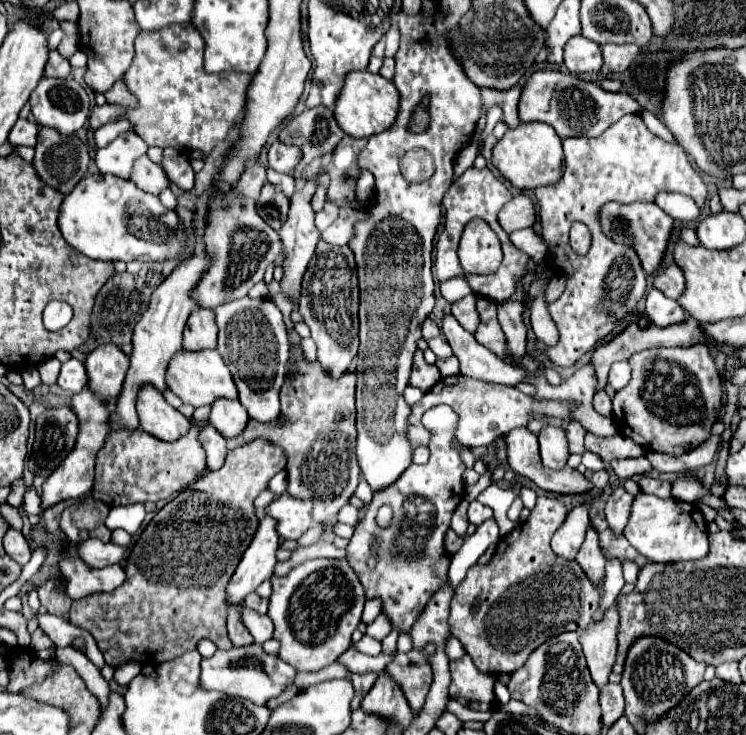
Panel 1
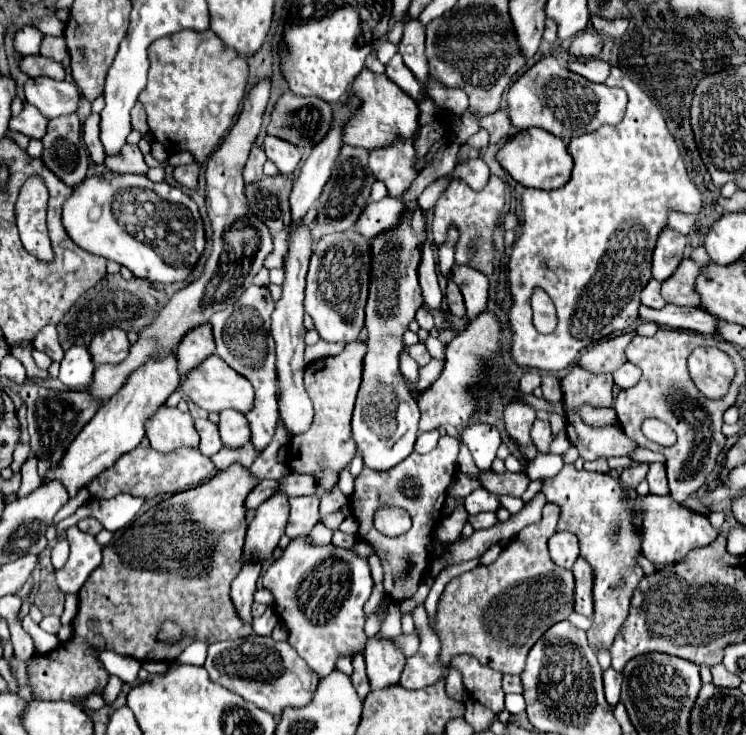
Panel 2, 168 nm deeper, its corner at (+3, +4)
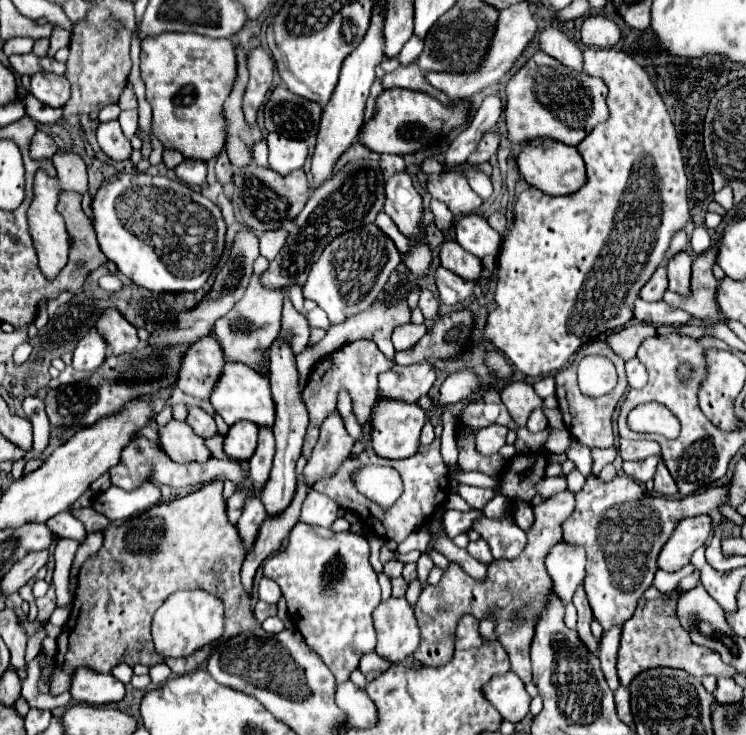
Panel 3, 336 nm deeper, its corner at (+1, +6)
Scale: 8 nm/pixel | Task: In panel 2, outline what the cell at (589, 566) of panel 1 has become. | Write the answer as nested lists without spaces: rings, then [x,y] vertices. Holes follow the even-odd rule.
[[[584,558],[576,560],[576,566],[572,568],[576,578],[576,612],[584,616],[592,616],[592,566],[584,562]]]

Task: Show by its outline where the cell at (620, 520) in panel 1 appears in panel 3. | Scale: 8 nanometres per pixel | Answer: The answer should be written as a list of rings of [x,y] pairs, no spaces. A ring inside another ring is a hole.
[[[648,456],[638,462],[624,462],[624,472],[630,478],[654,478],[658,462],[660,462],[660,456]]]

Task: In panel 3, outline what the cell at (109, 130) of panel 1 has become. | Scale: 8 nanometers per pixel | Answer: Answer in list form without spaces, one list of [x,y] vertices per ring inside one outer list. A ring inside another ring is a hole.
[[[138,108],[136,110],[124,110],[120,116],[118,116],[118,122],[124,130],[124,134],[128,138],[132,138],[136,132],[138,132]]]

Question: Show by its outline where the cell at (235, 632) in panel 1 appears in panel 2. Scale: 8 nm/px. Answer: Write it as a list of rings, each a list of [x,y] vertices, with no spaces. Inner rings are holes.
[[[252,562],[252,564],[244,564],[240,574],[236,576],[236,580],[232,582],[232,604],[236,606],[236,614],[238,618],[242,618],[242,622],[252,622],[252,614],[250,614],[250,606],[254,602],[254,592],[256,592],[256,580],[260,576],[260,562]]]

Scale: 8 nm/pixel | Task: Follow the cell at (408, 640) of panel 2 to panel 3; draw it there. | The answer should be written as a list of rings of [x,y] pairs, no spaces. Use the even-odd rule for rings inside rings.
[[[564,490],[540,506],[534,506],[534,526],[528,530],[528,544],[524,552],[514,560],[494,560],[488,566],[486,582],[478,582],[468,576],[456,562],[450,562],[442,580],[436,586],[426,586],[416,602],[416,618],[422,632],[420,646],[414,652],[414,660],[426,666],[444,666],[454,654],[456,624],[464,614],[472,614],[478,620],[492,616],[498,620],[498,640],[510,656],[510,670],[520,676],[522,682],[532,680],[530,670],[530,642],[534,638],[536,618],[542,612],[546,594],[552,592],[552,580],[544,568],[546,552],[562,540],[562,522],[574,510],[574,494]]]

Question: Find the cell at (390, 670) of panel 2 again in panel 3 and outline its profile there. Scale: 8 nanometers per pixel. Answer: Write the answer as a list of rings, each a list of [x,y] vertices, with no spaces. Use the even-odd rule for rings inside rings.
[[[390,596],[380,602],[372,612],[374,628],[378,634],[376,652],[392,662],[400,662],[410,656],[420,642],[420,628],[414,616],[414,606],[408,600]]]

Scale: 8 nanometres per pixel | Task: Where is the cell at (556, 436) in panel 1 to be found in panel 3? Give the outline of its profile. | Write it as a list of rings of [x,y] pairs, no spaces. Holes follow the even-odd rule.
[[[536,408],[532,414],[530,414],[530,418],[528,418],[528,430],[530,432],[540,432],[540,430],[546,430],[546,426],[548,426],[548,420],[546,420],[546,416],[544,416],[544,412],[542,412],[542,408]]]

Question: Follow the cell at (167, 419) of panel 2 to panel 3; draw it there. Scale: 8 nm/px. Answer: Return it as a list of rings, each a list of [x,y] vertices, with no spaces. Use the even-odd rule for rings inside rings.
[[[172,420],[168,426],[162,426],[158,432],[166,454],[174,462],[206,462],[212,458],[210,450],[204,444],[204,438],[200,438],[184,422]]]

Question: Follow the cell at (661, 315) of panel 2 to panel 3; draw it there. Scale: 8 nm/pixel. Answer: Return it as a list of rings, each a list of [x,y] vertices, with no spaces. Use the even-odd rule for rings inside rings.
[[[642,298],[636,300],[634,304],[634,318],[636,322],[646,322],[646,324],[670,324],[670,326],[684,326],[690,322],[690,314],[682,312],[678,308],[672,308],[668,304],[660,302],[646,302]]]

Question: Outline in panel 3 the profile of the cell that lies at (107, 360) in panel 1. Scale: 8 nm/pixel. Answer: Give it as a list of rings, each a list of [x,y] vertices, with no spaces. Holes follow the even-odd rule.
[[[108,308],[106,312],[102,312],[96,328],[106,338],[112,354],[126,354],[138,346],[136,328],[116,308]]]

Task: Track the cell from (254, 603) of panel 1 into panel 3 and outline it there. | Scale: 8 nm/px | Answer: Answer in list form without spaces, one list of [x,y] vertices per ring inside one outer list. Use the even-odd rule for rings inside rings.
[[[258,602],[254,608],[254,618],[258,622],[264,622],[268,616],[276,616],[276,606],[274,604],[266,604],[266,602]]]

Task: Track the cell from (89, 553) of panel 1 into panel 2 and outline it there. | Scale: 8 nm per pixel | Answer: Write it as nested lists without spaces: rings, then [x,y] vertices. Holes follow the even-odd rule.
[[[76,526],[66,530],[70,542],[70,558],[62,570],[56,572],[56,582],[64,592],[78,592],[88,580],[92,570],[102,562],[102,546],[94,536],[78,530]]]

